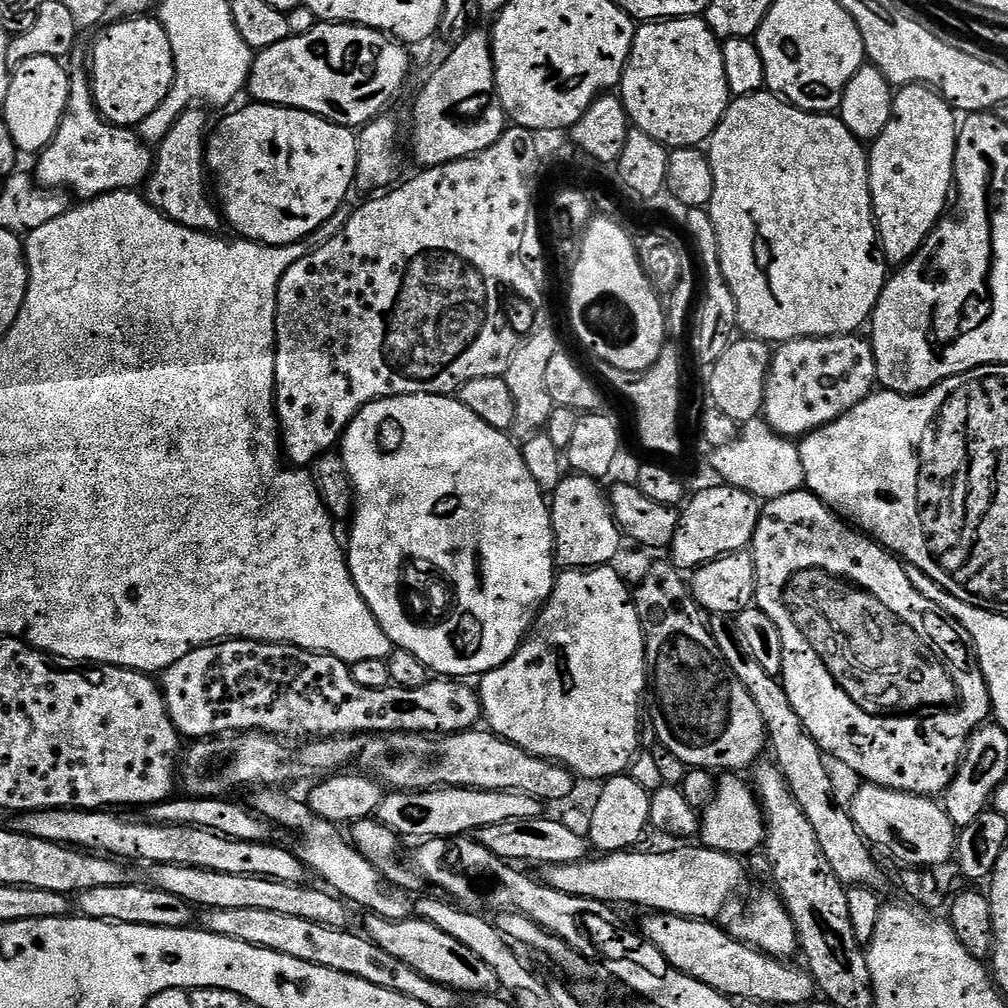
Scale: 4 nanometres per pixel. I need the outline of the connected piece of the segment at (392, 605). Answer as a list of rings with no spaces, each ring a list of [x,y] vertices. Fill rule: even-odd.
[[[391,396],[385,400],[375,400],[366,405],[348,423],[348,428],[340,437],[338,455],[344,463],[346,474],[352,483],[354,493],[354,511],[350,517],[352,533],[346,536],[346,555],[348,573],[352,576],[358,594],[374,614],[378,626],[388,635],[396,648],[410,650],[433,673],[444,678],[479,678],[485,672],[502,666],[513,656],[525,636],[535,625],[541,608],[550,598],[552,588],[556,585],[558,565],[556,547],[552,537],[552,509],[546,499],[546,493],[534,482],[530,470],[526,470],[524,453],[512,445],[508,432],[494,430],[486,426],[478,414],[466,410],[459,398],[452,396]]]

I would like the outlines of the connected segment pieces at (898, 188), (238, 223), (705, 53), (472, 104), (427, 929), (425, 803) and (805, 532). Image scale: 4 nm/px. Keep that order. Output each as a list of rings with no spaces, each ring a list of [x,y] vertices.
[[[918,83],[901,87],[895,93],[890,122],[886,122],[886,130],[882,130],[880,137],[871,141],[868,152],[872,213],[876,216],[878,244],[889,265],[907,264],[945,215],[948,191],[951,193],[954,188],[957,131],[957,113],[937,91]]]
[[[249,103],[249,108],[240,108],[237,112],[232,112],[220,125],[215,125],[214,131],[206,141],[206,168],[214,181],[214,188],[220,191],[219,203],[222,205],[222,216],[233,228],[237,237],[245,240],[252,240],[255,244],[269,244],[275,248],[281,248],[287,244],[299,244],[307,241],[312,233],[328,221],[339,208],[345,207],[344,199],[348,196],[348,191],[353,191],[356,182],[356,163],[358,162],[358,136],[351,128],[343,128],[340,124],[331,124],[329,120],[324,120],[320,116],[315,116],[309,112],[303,112],[297,108],[279,108],[273,104]]]
[[[682,16],[679,20],[641,23],[636,30],[632,52],[628,55],[624,77],[618,85],[618,95],[624,101],[629,121],[665,148],[700,148],[714,134],[730,103],[726,66],[722,62],[722,44],[713,34],[707,19]]]
[[[473,30],[462,42],[451,45],[452,53],[425,82],[412,108],[412,152],[424,168],[477,156],[504,136],[506,117],[496,93],[493,37],[480,31]]]
[[[369,915],[363,931],[369,940],[374,941],[386,954],[394,954],[398,962],[406,962],[418,974],[430,978],[430,982],[438,982],[442,986],[450,986],[461,994],[496,994],[501,991],[498,974],[490,968],[473,950],[462,946],[461,942],[432,925],[430,921],[419,918],[406,920],[387,920],[381,916]]]
[[[431,788],[429,792],[398,792],[389,791],[378,806],[375,819],[386,825],[391,832],[401,838],[413,836],[416,842],[426,840],[446,840],[449,838],[464,838],[474,834],[479,828],[498,826],[507,820],[534,820],[541,815],[541,801],[526,794],[517,792],[487,792],[473,788]]]
[[[801,490],[791,492],[790,494],[782,494],[782,498],[774,498],[767,501],[760,509],[760,518],[758,526],[752,535],[750,551],[752,553],[752,561],[756,567],[755,607],[761,608],[766,614],[766,618],[770,618],[770,622],[774,622],[774,626],[778,626],[778,634],[782,638],[782,670],[780,671],[780,676],[786,690],[786,698],[790,698],[790,706],[794,706],[794,714],[798,714],[798,718],[802,718],[802,726],[806,726],[810,738],[814,738],[814,742],[820,747],[825,757],[832,759],[833,756],[838,763],[845,764],[854,775],[861,776],[861,781],[876,784],[880,788],[889,788],[895,792],[909,792],[915,796],[927,796],[929,798],[936,798],[947,792],[948,788],[952,785],[952,779],[956,777],[956,771],[960,768],[960,762],[964,758],[968,740],[975,734],[977,728],[985,727],[987,720],[984,719],[989,719],[992,716],[992,699],[988,693],[988,684],[984,680],[984,675],[980,669],[980,659],[976,656],[976,647],[972,645],[972,639],[966,629],[959,622],[953,620],[952,617],[945,616],[934,602],[930,602],[930,598],[926,598],[922,594],[918,594],[918,590],[914,590],[914,582],[910,582],[907,567],[897,557],[893,556],[887,548],[882,547],[881,544],[877,544],[875,540],[869,538],[855,527],[849,526],[827,504],[820,501],[810,491]]]

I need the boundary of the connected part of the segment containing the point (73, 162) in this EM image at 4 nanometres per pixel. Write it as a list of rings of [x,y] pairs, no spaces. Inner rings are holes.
[[[87,71],[75,72],[70,76],[73,89],[84,91],[84,101],[80,105],[69,102],[64,111],[58,134],[39,153],[34,169],[37,185],[51,189],[67,190],[73,197],[84,202],[95,201],[97,196],[107,192],[136,190],[145,183],[145,174],[151,173],[154,152],[132,128],[121,128],[119,124],[109,124],[100,115],[96,99],[92,93],[92,82]]]

